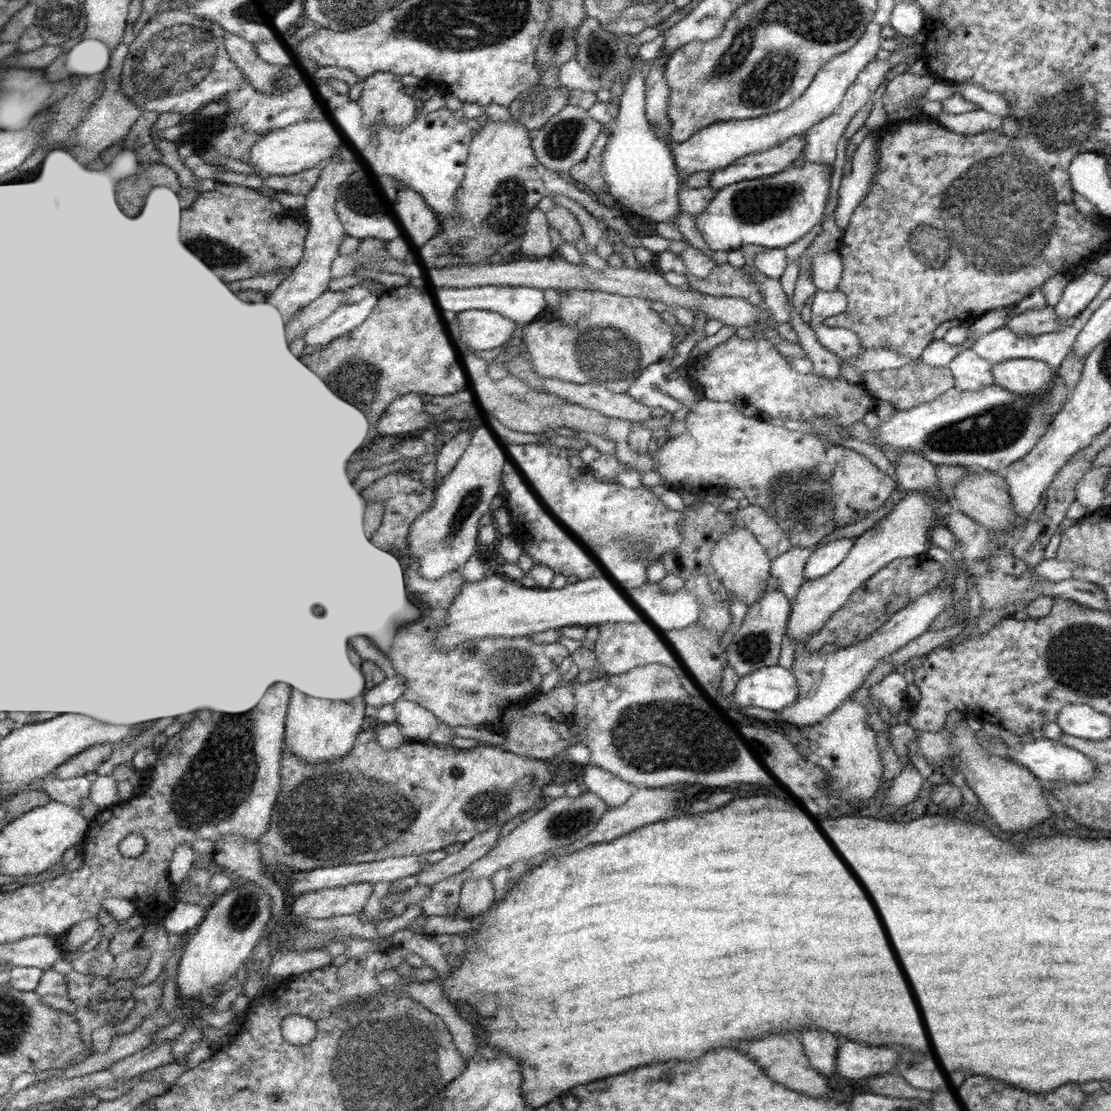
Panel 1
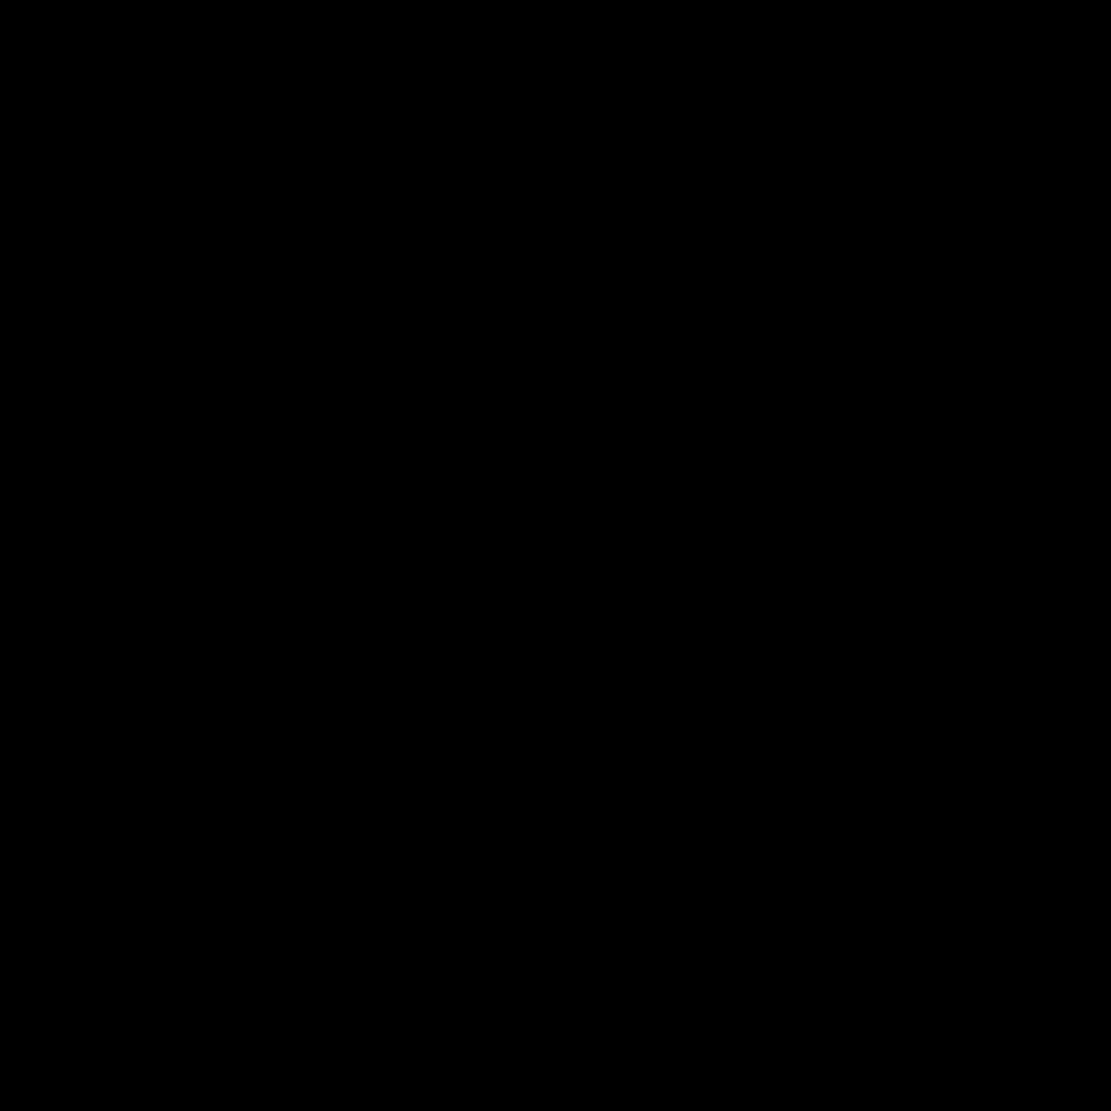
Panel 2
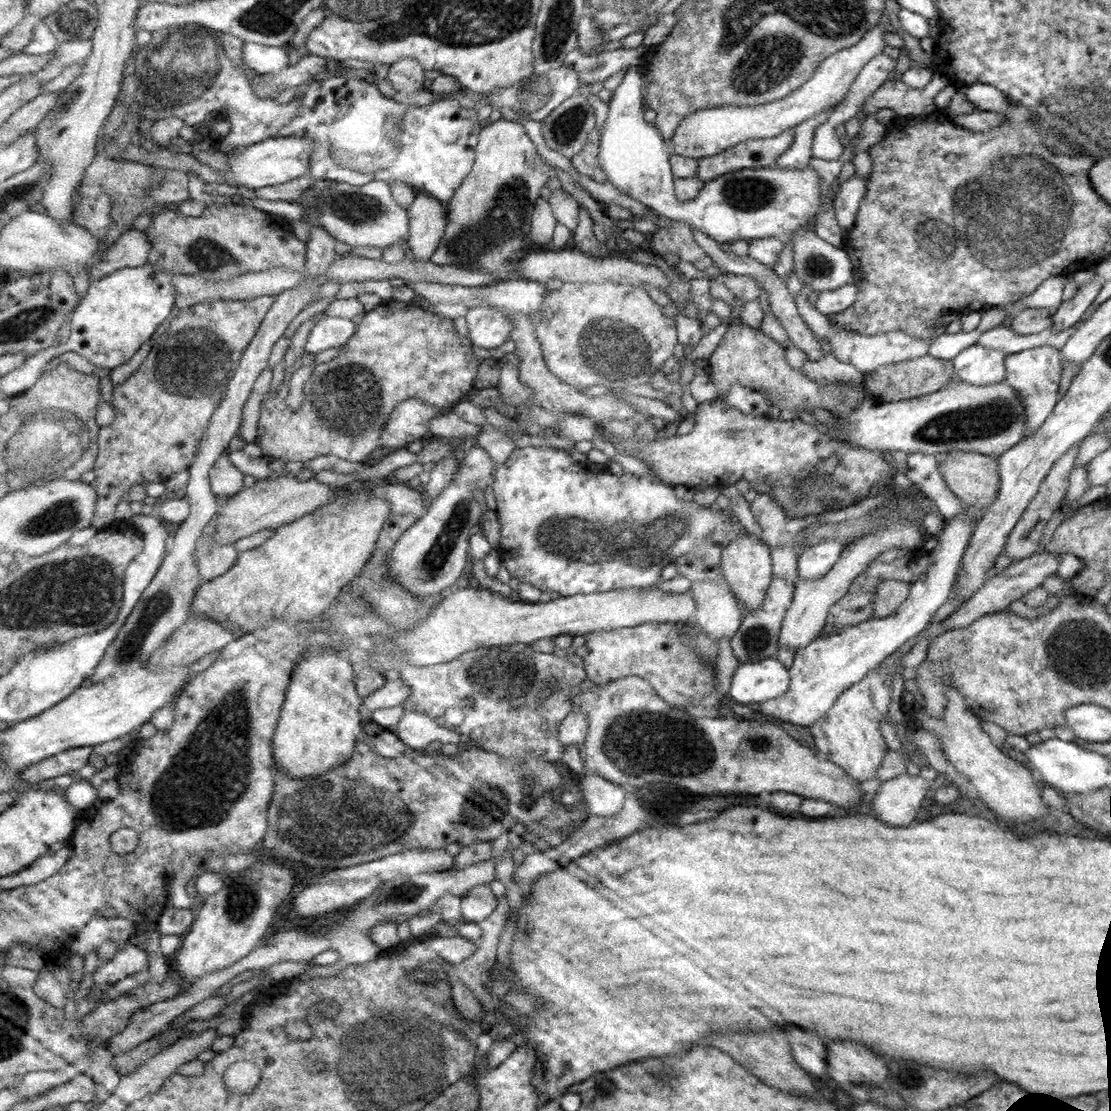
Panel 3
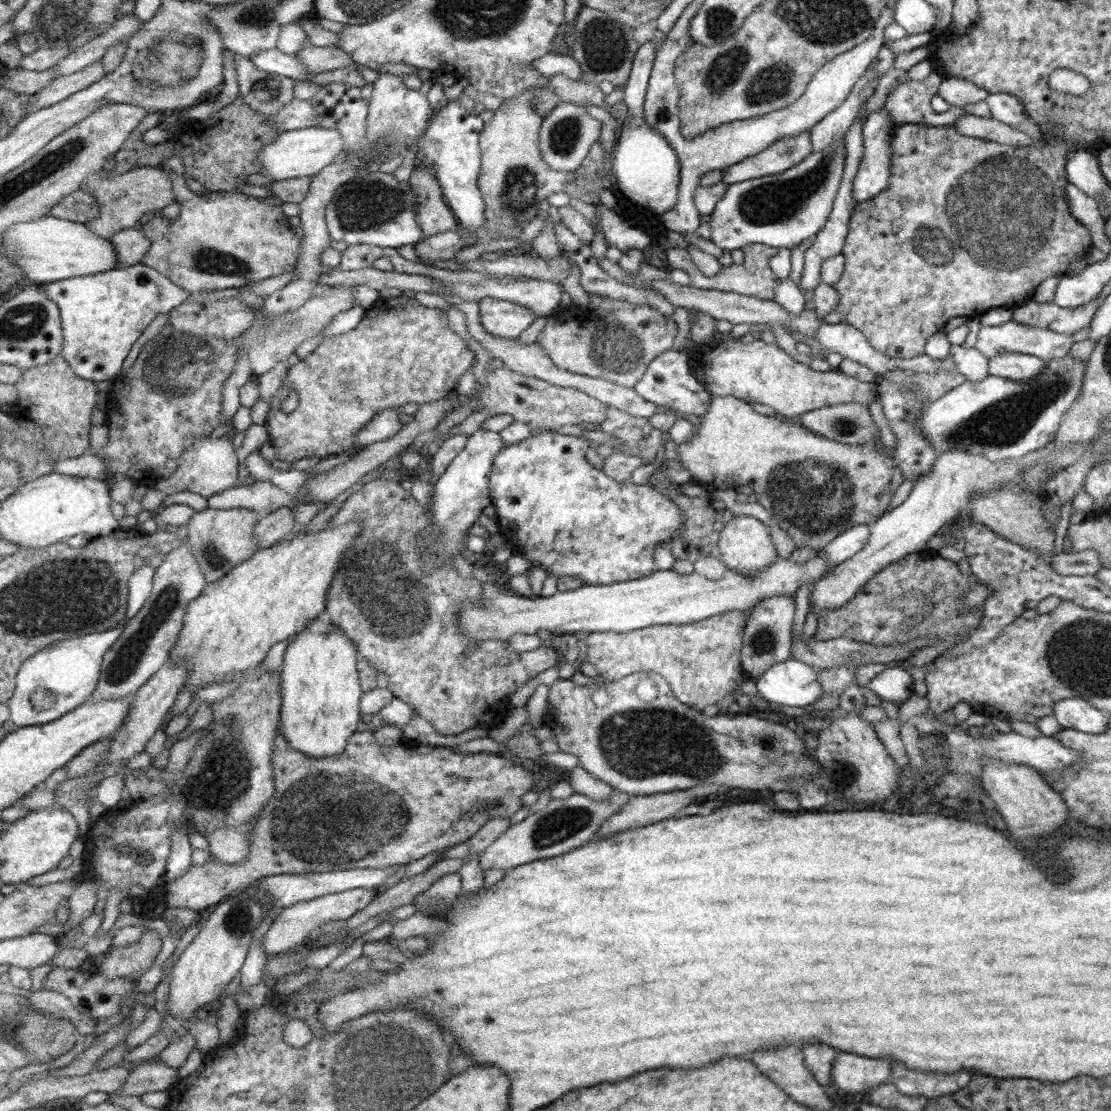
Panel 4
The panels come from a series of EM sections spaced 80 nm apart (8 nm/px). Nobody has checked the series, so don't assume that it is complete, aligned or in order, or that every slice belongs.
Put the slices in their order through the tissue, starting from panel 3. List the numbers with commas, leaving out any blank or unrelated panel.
3, 1, 4

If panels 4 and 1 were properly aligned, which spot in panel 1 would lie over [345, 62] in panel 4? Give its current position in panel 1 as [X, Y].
[331, 71]

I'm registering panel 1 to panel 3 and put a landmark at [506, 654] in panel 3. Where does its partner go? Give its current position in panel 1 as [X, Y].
[514, 644]

